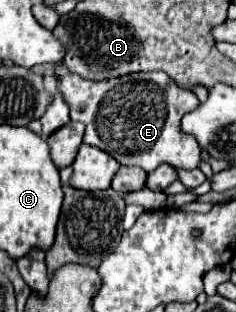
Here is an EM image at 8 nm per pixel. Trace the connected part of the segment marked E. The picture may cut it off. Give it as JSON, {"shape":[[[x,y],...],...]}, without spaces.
{"shape":[[[62,62],[54,70],[60,74],[60,88],[64,90],[64,98],[70,104],[70,118],[78,120],[86,126],[84,132],[84,142],[90,146],[96,146],[110,156],[114,156],[122,166],[140,166],[144,172],[156,170],[160,164],[172,164],[178,170],[180,168],[196,168],[200,164],[200,144],[194,136],[188,136],[182,132],[180,120],[184,114],[196,110],[200,106],[200,100],[196,94],[188,88],[180,88],[168,74],[164,72],[138,72],[138,74],[128,74],[120,78],[110,78],[102,82],[92,82],[84,80],[76,74],[68,74],[64,70]]]}

